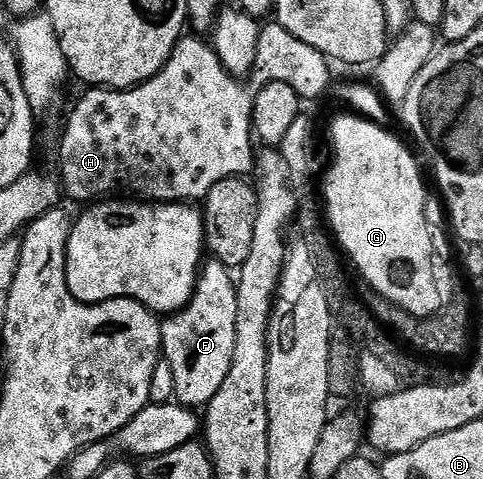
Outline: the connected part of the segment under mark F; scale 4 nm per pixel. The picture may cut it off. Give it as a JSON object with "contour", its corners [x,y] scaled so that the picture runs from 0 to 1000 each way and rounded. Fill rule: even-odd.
{"contour":[[[443,545],[418,551],[408,612],[377,649],[356,656],[335,676],[335,747],[356,766],[360,831],[377,848],[420,854],[449,829],[449,812],[474,787],[491,687],[491,591],[480,568]]]}

